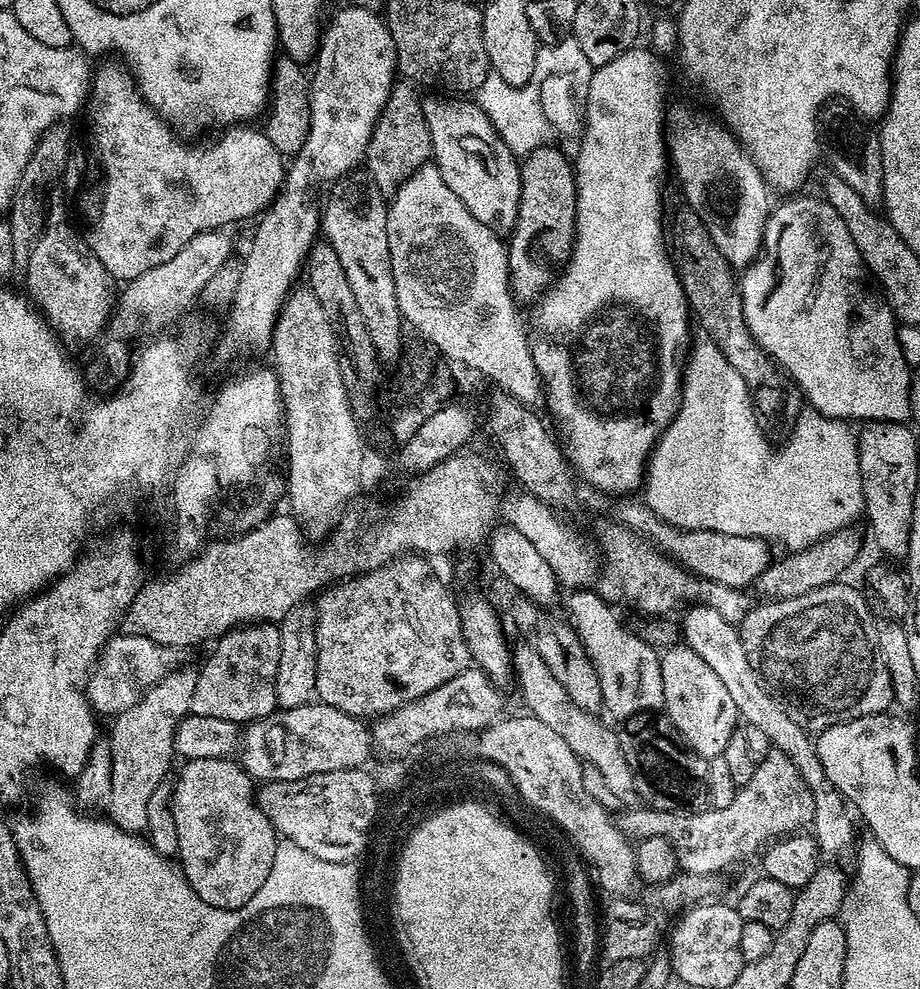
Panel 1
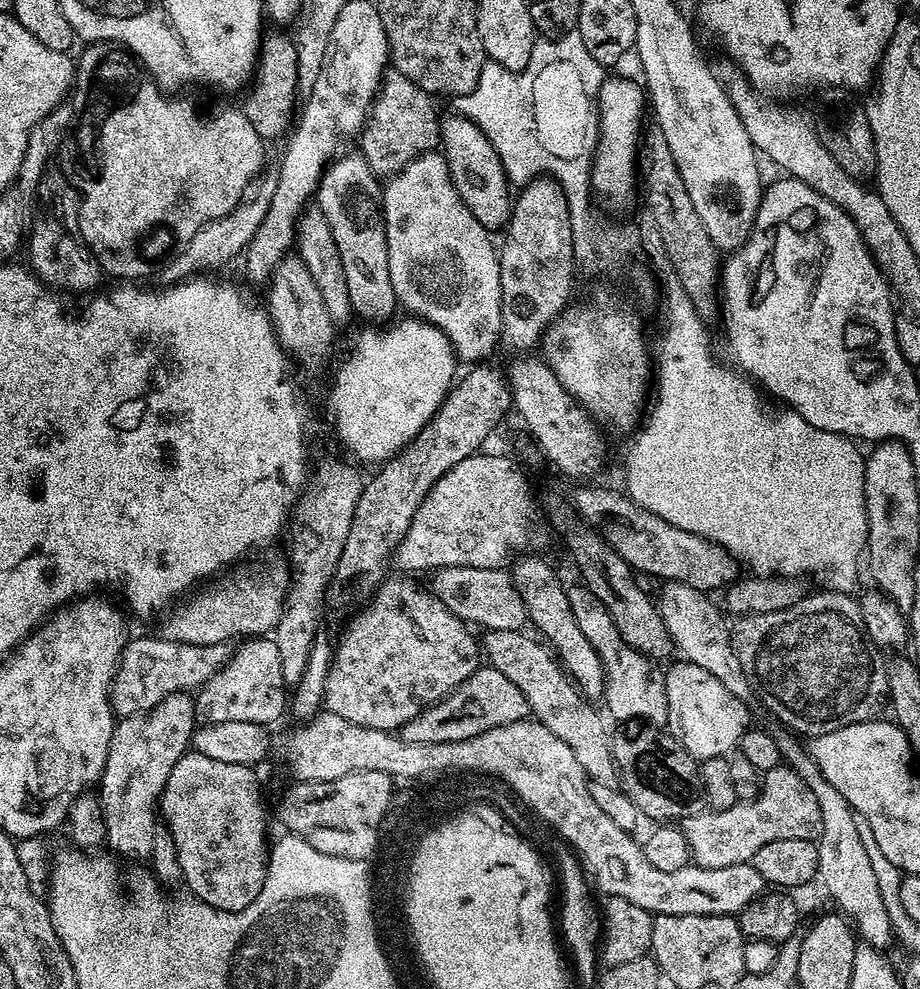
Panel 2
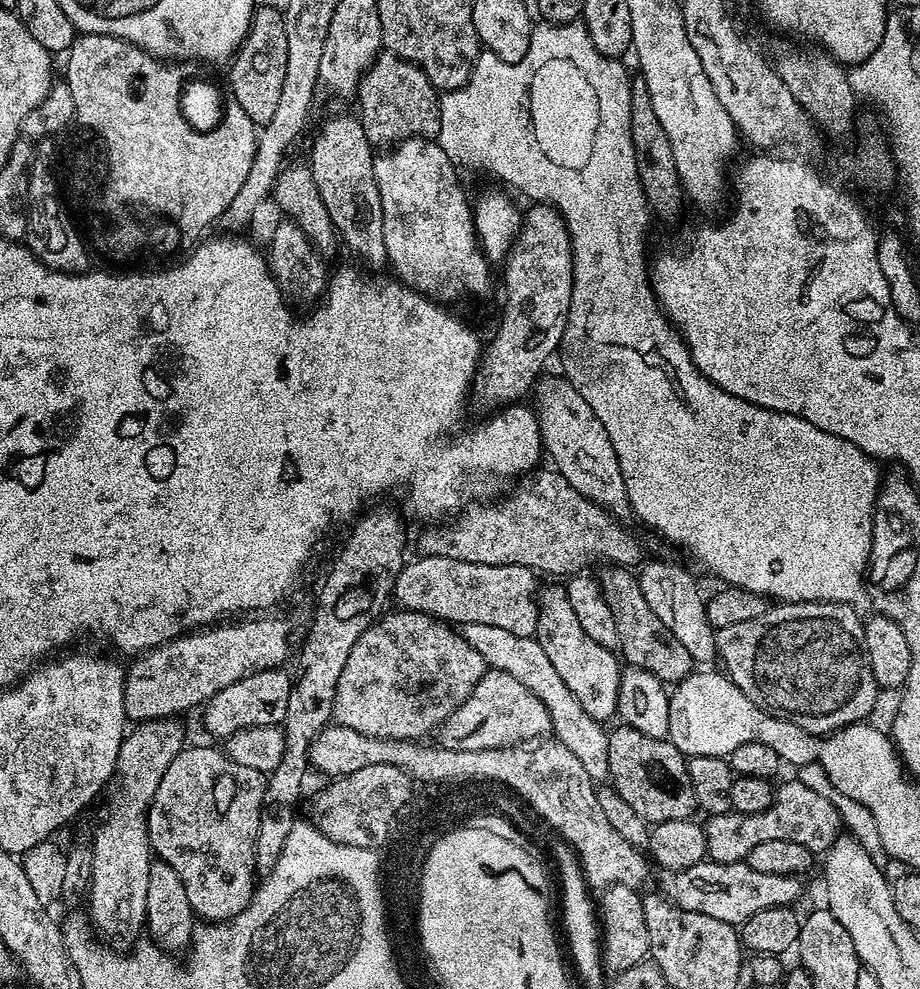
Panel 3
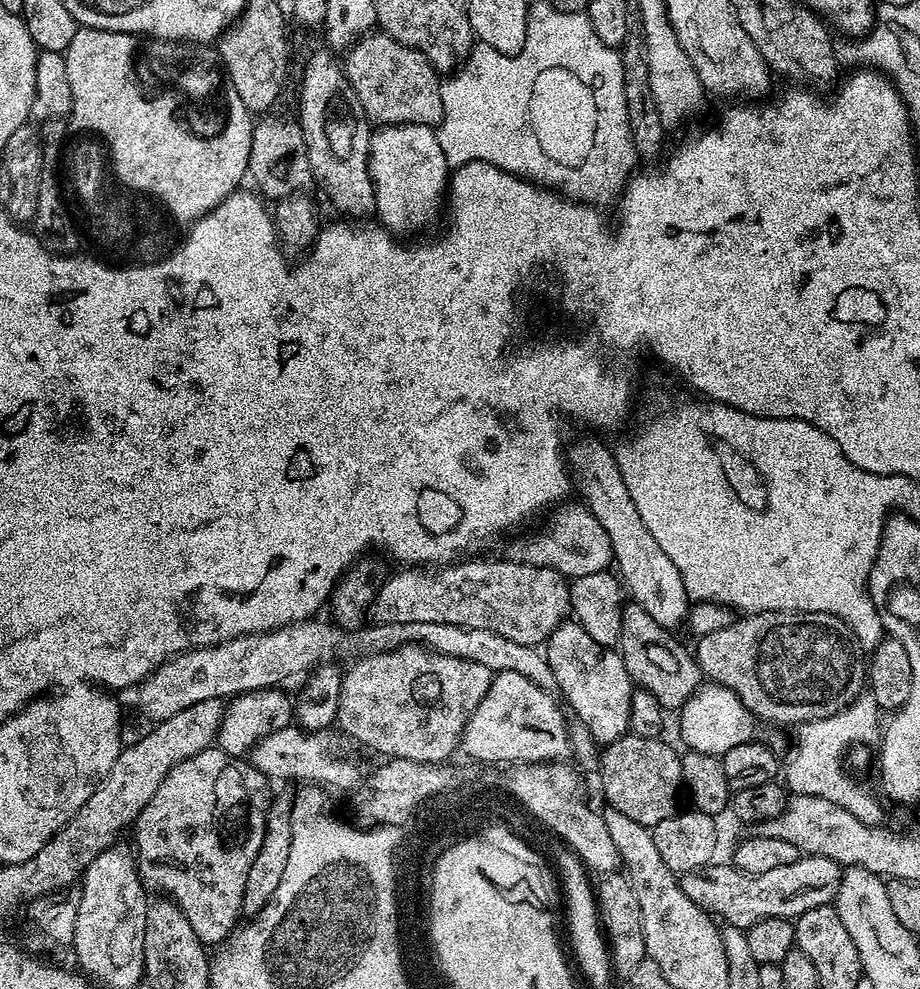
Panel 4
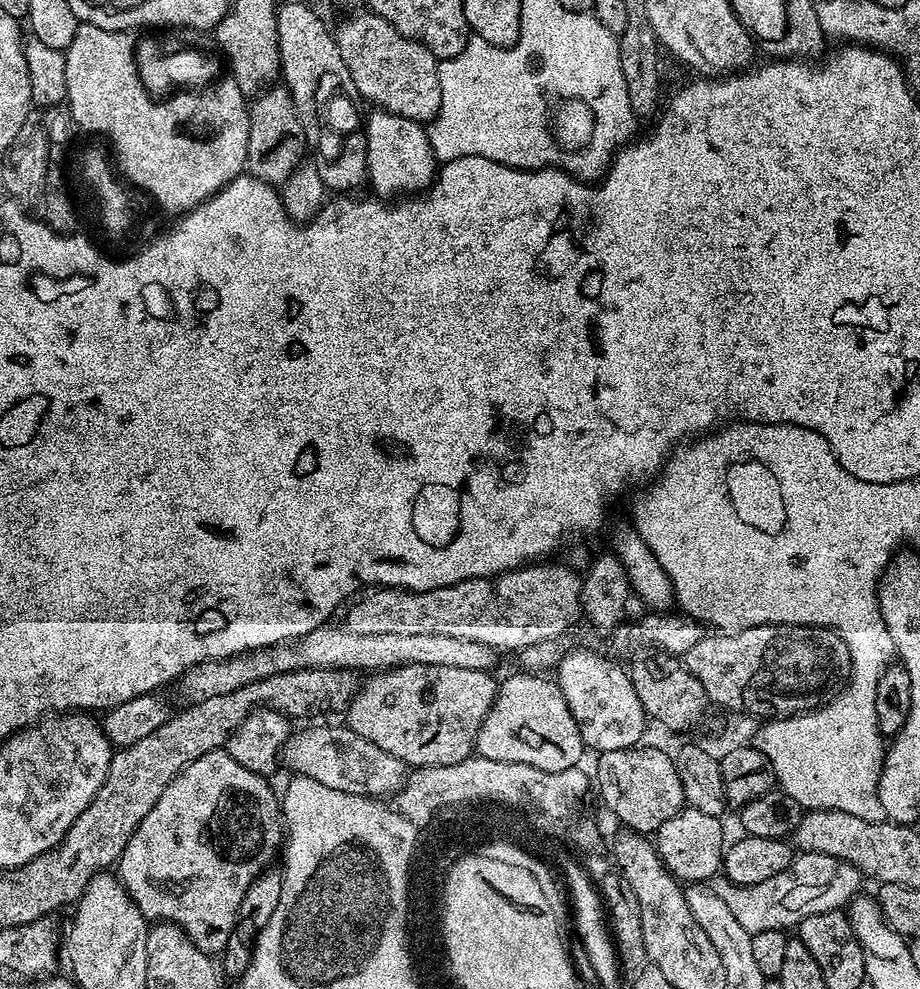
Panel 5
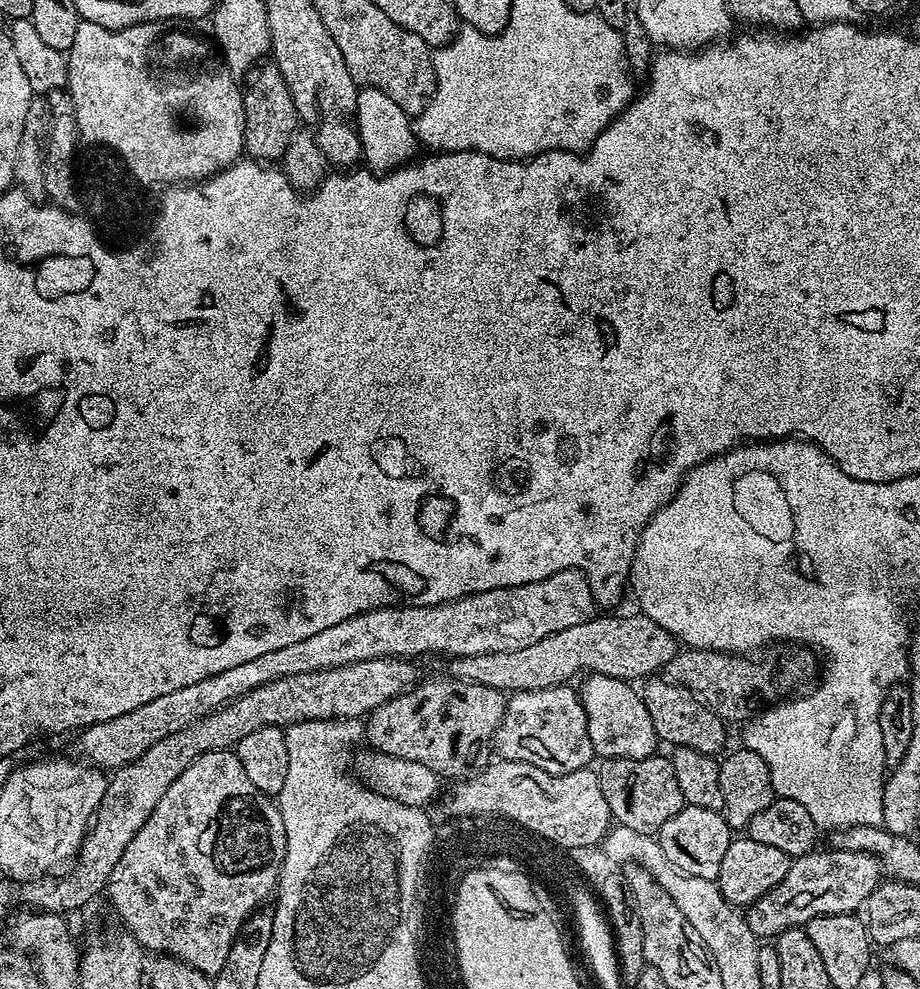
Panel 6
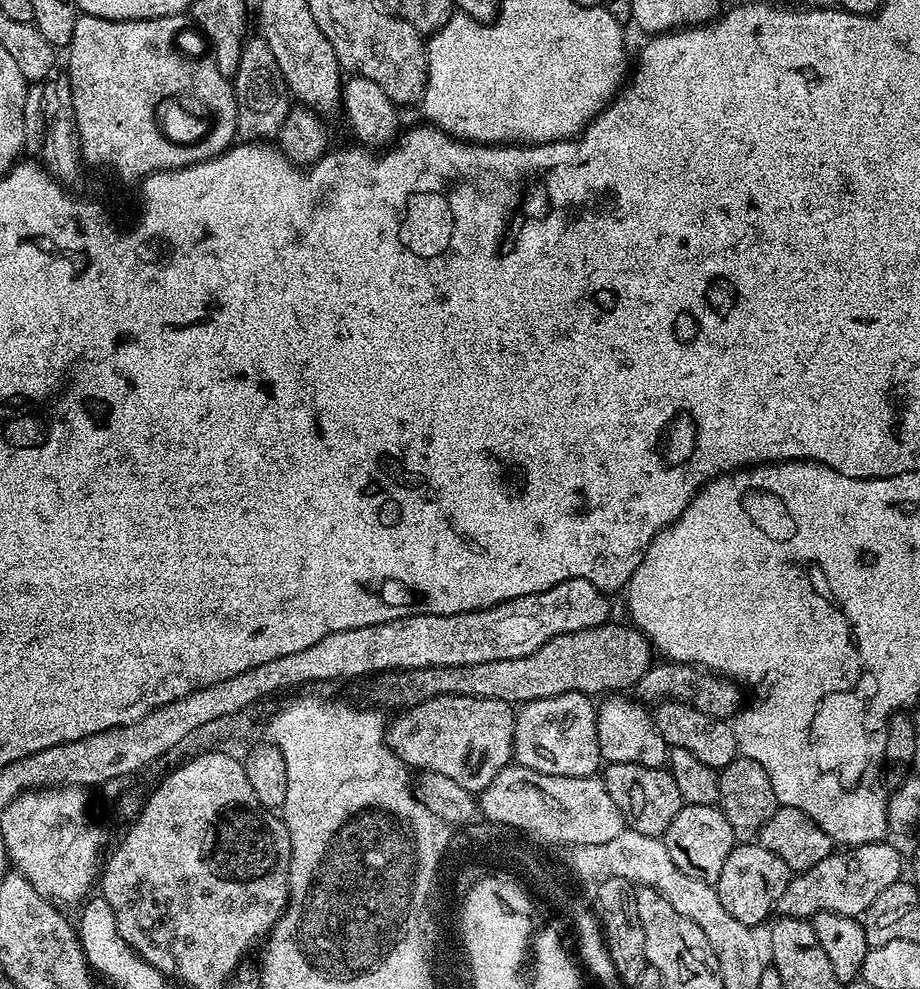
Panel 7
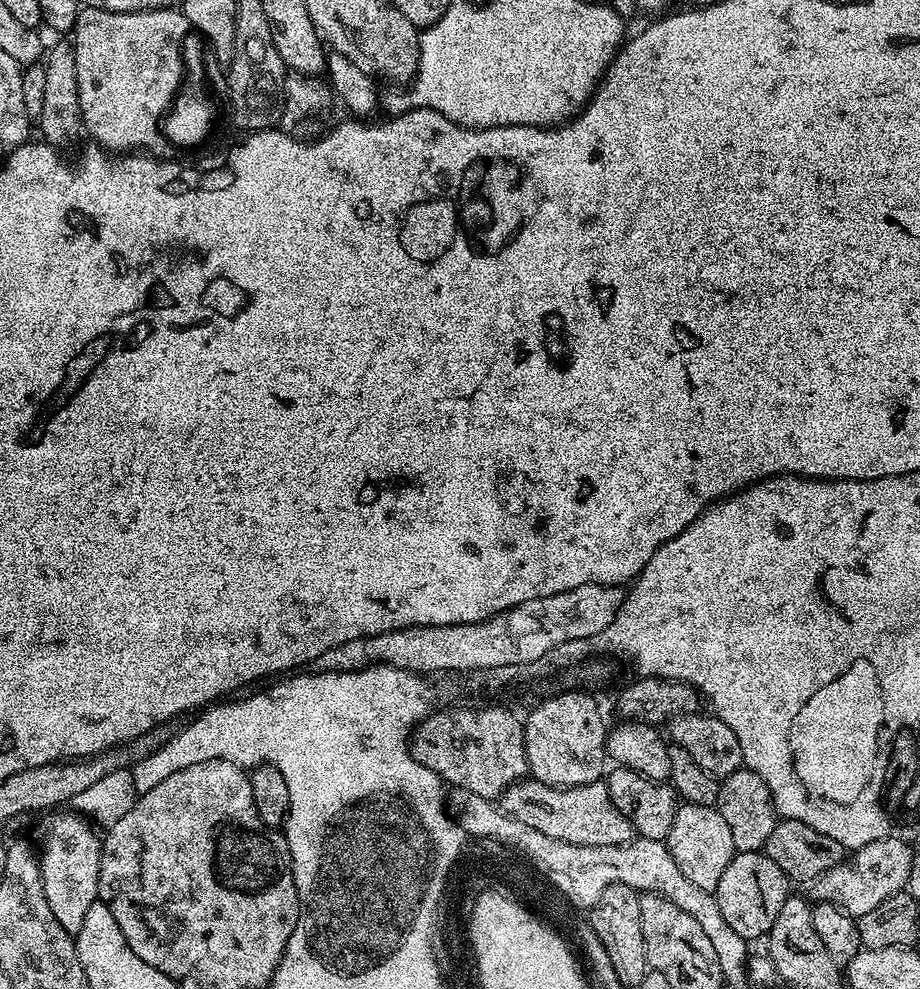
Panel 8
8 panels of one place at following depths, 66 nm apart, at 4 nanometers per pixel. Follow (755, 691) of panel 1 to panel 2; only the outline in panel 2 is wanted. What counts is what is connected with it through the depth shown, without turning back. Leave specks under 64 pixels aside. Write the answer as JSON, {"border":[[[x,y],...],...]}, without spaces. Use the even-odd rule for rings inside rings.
{"border":[[[669,580],[663,587],[660,596],[658,595],[658,607],[675,651],[681,652],[679,655],[694,666],[702,666],[702,670],[714,674],[714,678],[718,678],[718,682],[722,682],[730,694],[742,701],[751,701],[754,689],[748,683],[748,676],[742,670],[736,651],[732,648],[730,628],[727,623],[724,625],[726,616],[718,607],[717,601],[715,604],[709,593],[699,592],[694,586],[686,586],[677,580]],[[782,734],[776,736],[783,763],[793,768],[798,778],[802,778],[802,782],[806,782],[806,786],[814,790],[814,798],[818,798],[818,810],[822,814],[822,830],[816,844],[818,884],[824,887],[825,894],[832,896],[833,902],[841,908],[837,909],[849,921],[854,922],[855,931],[865,945],[881,946],[880,944],[893,943],[894,933],[888,917],[888,908],[883,904],[883,898],[879,894],[878,881],[874,878],[873,867],[870,866],[870,857],[854,827],[857,817],[852,807],[846,802],[846,798],[842,798],[842,794],[838,794],[838,790],[834,790],[834,786],[830,786],[830,782],[826,782],[822,770],[818,770],[807,747],[795,735],[784,735],[788,736]]]}

